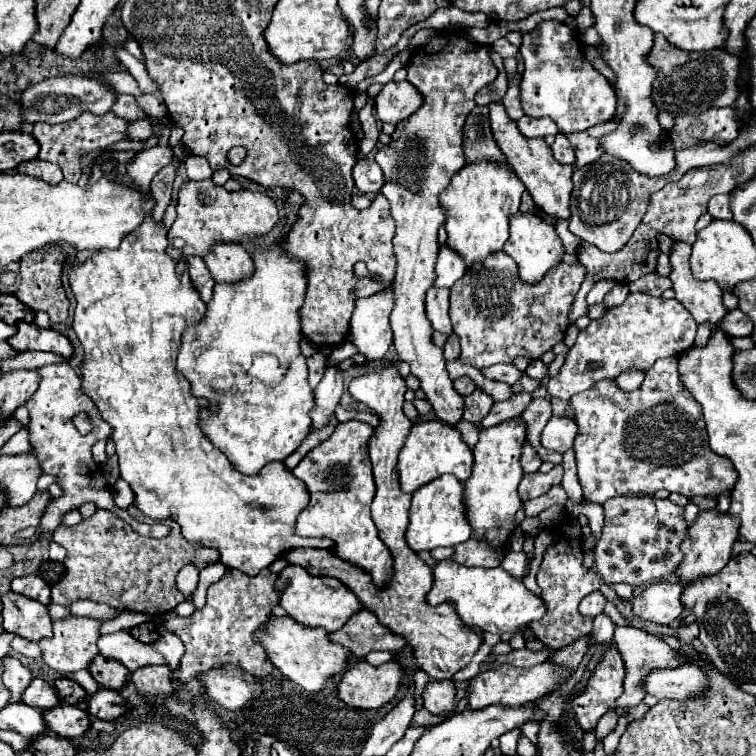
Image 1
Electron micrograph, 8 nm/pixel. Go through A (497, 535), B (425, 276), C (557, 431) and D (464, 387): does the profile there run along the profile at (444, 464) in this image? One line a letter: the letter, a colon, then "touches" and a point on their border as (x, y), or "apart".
A: touches (472, 466)
B: touches (446, 424)
C: apart
D: apart

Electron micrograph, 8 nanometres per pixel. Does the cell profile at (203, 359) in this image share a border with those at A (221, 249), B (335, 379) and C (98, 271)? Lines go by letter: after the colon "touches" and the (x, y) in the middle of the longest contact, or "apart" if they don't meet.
A: touches (242, 278)
B: touches (311, 409)
C: touches (225, 454)

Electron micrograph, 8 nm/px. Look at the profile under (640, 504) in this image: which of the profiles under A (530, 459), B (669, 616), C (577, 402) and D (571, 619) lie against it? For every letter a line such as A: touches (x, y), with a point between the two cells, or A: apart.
A: apart
B: touches (658, 581)
C: touches (618, 496)
D: touches (597, 574)

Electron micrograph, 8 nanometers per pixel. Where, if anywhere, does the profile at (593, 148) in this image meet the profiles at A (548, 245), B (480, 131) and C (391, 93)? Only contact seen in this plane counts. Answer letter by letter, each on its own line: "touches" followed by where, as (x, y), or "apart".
A: apart
B: apart
C: apart

